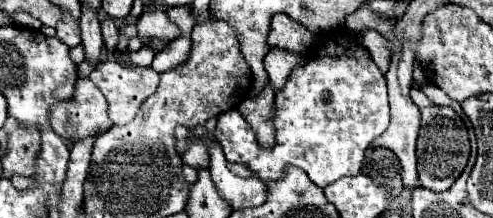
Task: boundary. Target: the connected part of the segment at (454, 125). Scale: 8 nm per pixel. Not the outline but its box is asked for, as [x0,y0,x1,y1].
[410,89,470,193]

